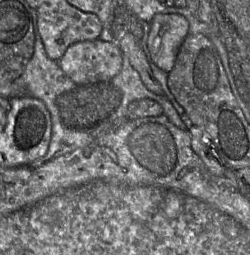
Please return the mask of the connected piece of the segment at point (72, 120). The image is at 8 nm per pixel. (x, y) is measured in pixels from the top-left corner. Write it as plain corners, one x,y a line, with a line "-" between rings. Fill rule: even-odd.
111,82
77,86
59,95
56,104
62,123
74,130
87,130
109,118
119,107
121,91

